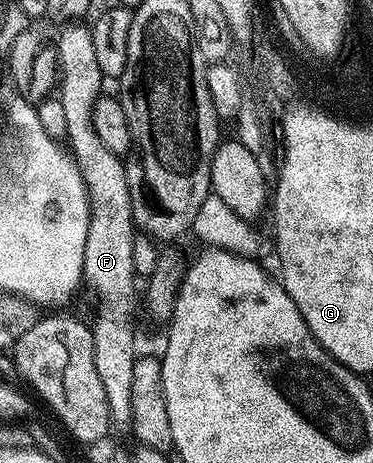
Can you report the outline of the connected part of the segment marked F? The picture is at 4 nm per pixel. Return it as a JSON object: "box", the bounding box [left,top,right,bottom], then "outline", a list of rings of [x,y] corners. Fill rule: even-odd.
{"box":[55,21,139,433],"outline":[[[73,21],[61,31],[61,36],[56,36],[55,46],[57,49],[57,70],[59,72],[59,98],[63,105],[63,113],[67,120],[65,139],[68,150],[73,160],[77,163],[79,173],[85,182],[85,188],[89,194],[89,228],[87,229],[87,241],[83,245],[83,273],[81,274],[84,286],[89,286],[93,299],[97,302],[97,312],[91,318],[91,330],[93,333],[93,348],[95,349],[95,370],[99,372],[99,381],[103,384],[103,393],[107,393],[107,405],[109,406],[109,421],[114,428],[117,427],[125,433],[132,432],[131,421],[131,380],[135,369],[135,361],[139,358],[137,343],[133,340],[133,314],[139,311],[139,291],[137,295],[138,276],[133,273],[133,241],[135,228],[133,226],[133,214],[131,213],[131,193],[129,182],[125,176],[127,167],[122,156],[111,153],[93,128],[91,113],[95,101],[101,98],[100,81],[102,78],[99,69],[99,61],[95,58],[95,41],[93,32],[84,22]]]}

